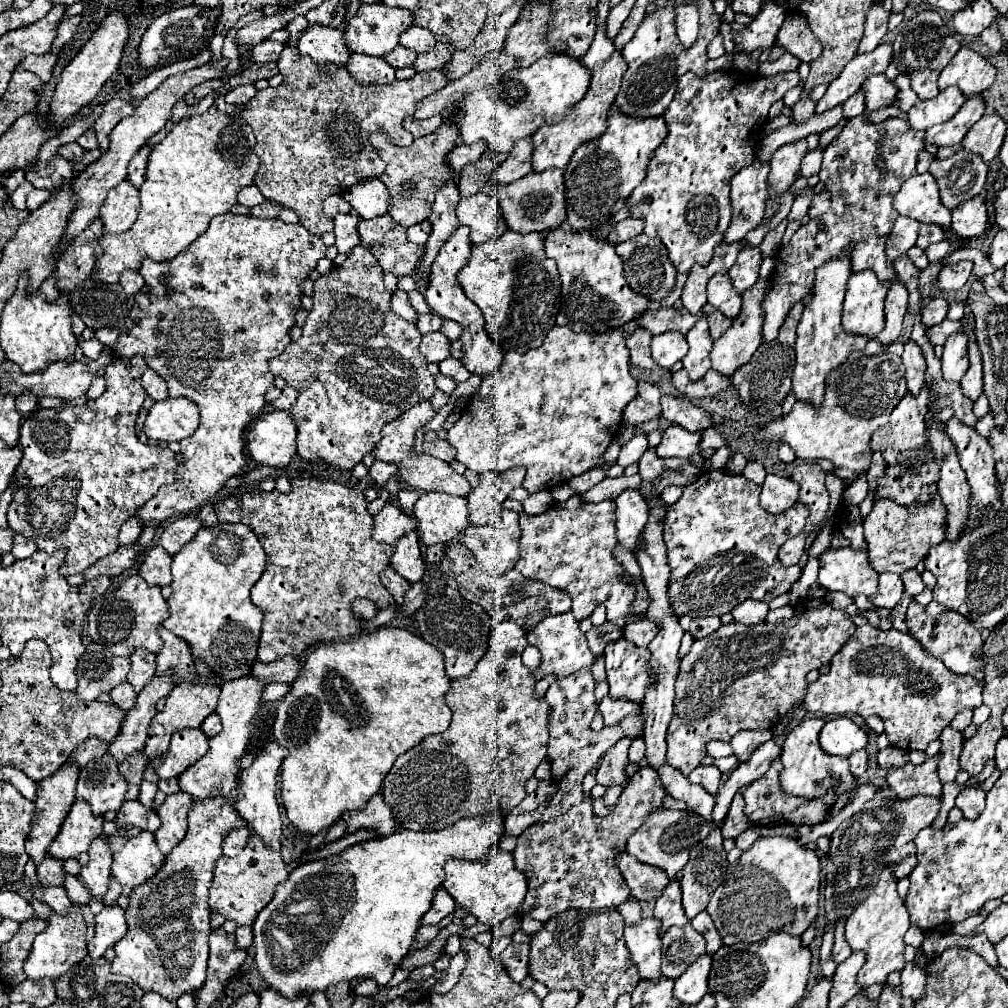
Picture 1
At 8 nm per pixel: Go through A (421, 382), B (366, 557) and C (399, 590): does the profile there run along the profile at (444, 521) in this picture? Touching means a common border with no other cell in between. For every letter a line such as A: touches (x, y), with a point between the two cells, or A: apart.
A: apart
B: apart
C: apart

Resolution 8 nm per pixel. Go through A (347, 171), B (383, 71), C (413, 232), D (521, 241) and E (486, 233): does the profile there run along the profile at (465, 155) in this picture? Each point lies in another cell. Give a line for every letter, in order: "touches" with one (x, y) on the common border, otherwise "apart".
A: apart
B: apart
C: apart
D: apart
E: apart

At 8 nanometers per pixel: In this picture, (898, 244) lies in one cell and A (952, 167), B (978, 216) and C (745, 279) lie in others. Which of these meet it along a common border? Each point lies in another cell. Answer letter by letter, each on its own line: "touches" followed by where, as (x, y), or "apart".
A: apart
B: apart
C: apart

